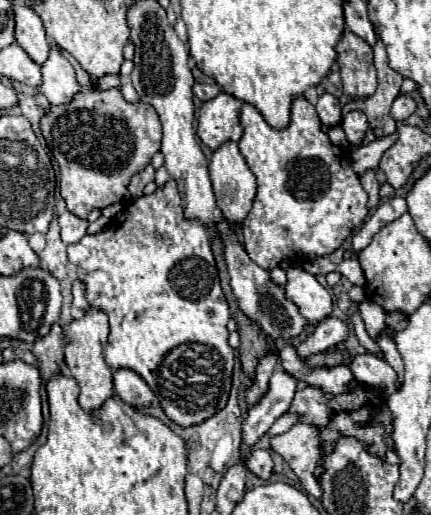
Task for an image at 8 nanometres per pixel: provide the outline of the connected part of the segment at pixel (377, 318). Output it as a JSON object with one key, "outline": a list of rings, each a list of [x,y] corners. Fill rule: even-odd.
{"outline":[[[365,299],[359,307],[361,311],[361,317],[365,321],[365,327],[367,327],[367,333],[371,335],[373,341],[379,339],[379,333],[385,331],[385,323],[383,323],[383,309],[377,305],[377,303],[371,303],[369,299]]]}

